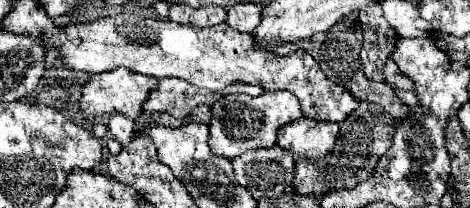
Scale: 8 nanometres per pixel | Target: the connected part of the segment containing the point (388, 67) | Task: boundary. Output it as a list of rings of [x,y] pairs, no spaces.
[[[388,60],[388,62],[384,64],[384,80],[386,80],[391,87],[404,90],[414,89],[414,82],[403,75],[392,60]]]

